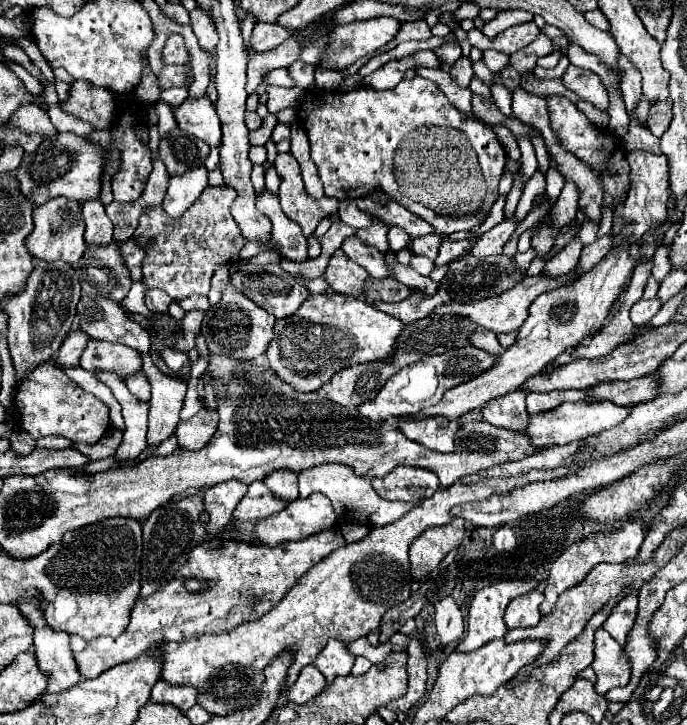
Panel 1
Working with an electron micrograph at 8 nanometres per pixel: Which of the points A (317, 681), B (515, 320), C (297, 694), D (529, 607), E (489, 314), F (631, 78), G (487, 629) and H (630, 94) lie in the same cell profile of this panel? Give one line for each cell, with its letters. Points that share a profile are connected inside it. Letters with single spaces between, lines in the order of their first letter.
A C
B E
D
F H
G

